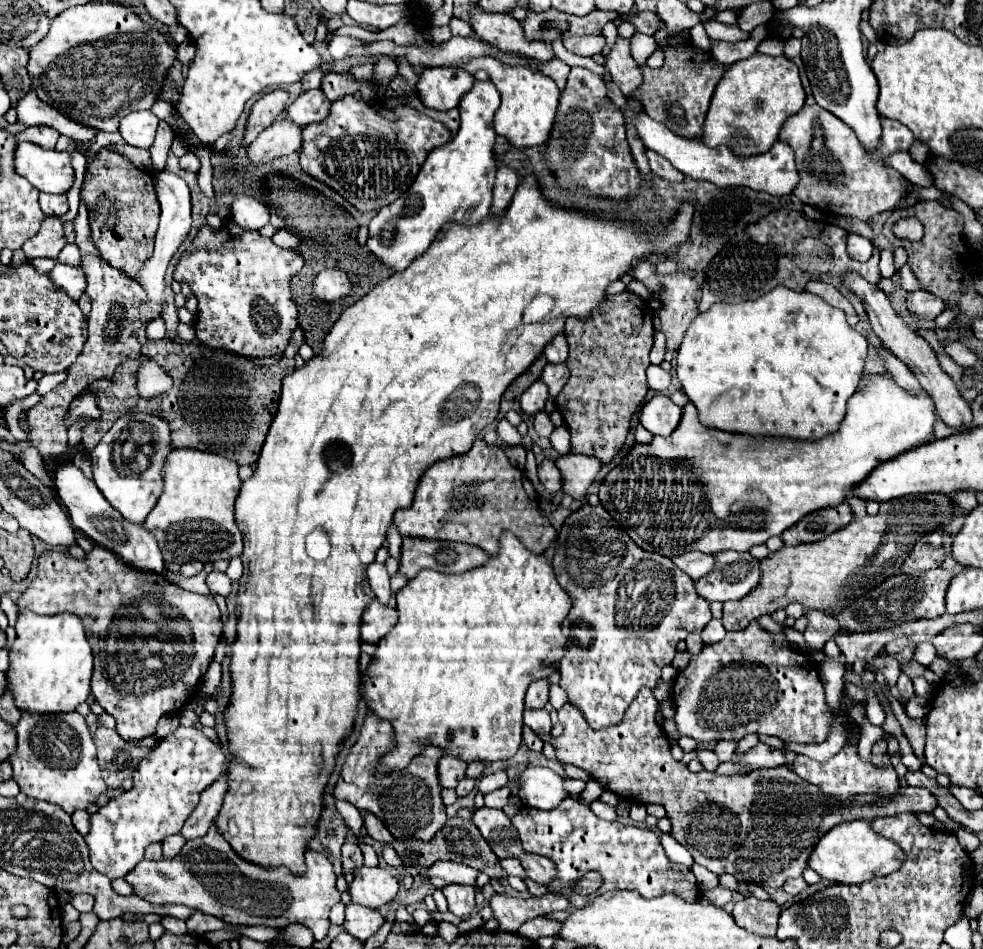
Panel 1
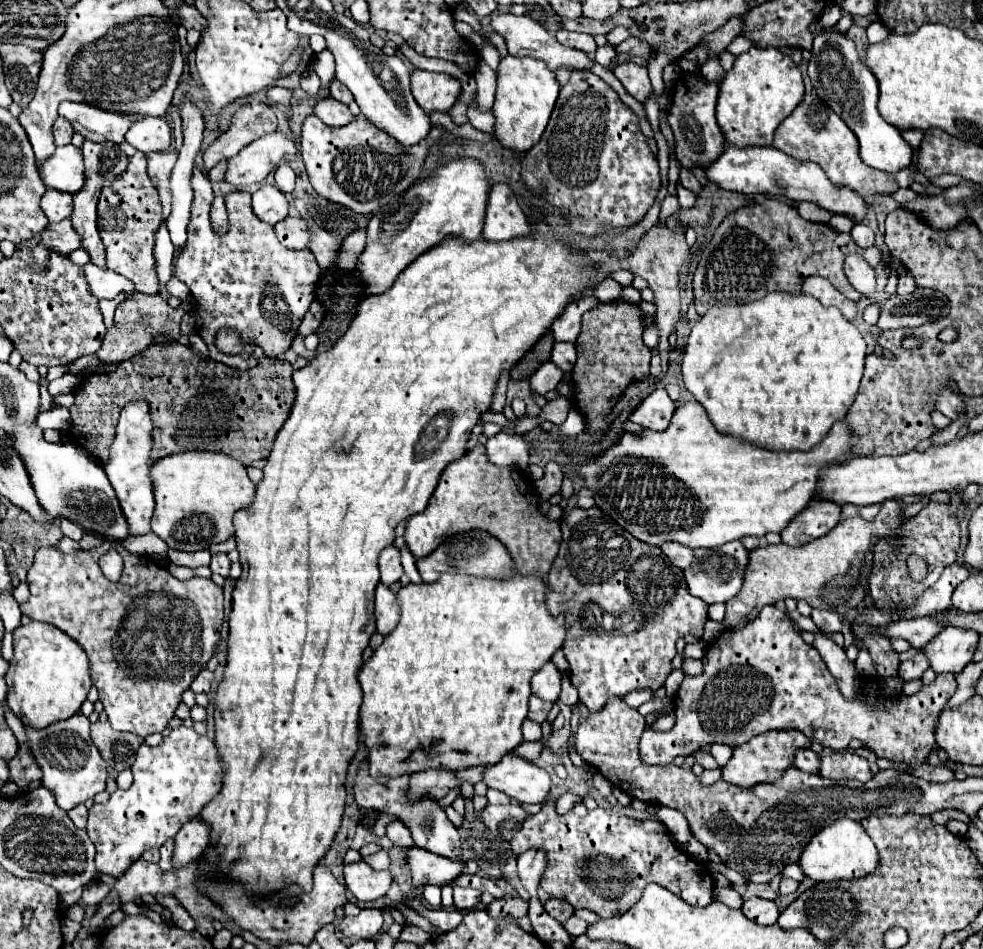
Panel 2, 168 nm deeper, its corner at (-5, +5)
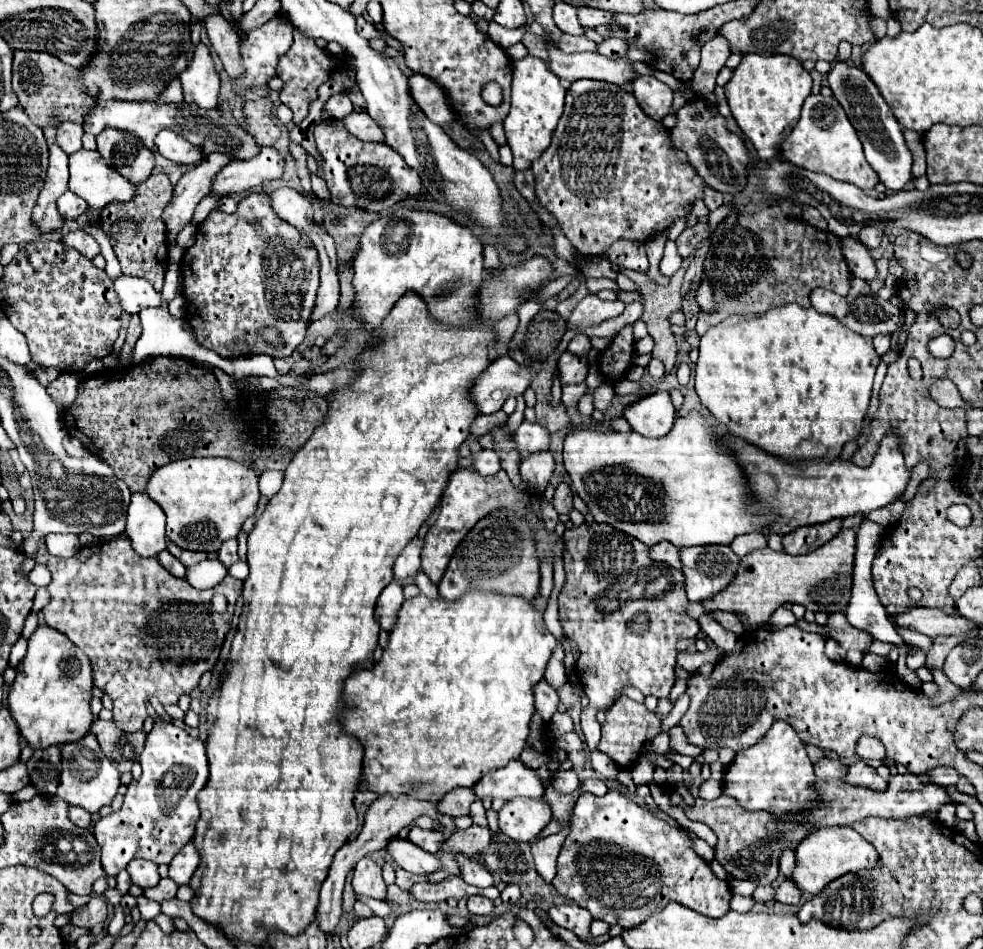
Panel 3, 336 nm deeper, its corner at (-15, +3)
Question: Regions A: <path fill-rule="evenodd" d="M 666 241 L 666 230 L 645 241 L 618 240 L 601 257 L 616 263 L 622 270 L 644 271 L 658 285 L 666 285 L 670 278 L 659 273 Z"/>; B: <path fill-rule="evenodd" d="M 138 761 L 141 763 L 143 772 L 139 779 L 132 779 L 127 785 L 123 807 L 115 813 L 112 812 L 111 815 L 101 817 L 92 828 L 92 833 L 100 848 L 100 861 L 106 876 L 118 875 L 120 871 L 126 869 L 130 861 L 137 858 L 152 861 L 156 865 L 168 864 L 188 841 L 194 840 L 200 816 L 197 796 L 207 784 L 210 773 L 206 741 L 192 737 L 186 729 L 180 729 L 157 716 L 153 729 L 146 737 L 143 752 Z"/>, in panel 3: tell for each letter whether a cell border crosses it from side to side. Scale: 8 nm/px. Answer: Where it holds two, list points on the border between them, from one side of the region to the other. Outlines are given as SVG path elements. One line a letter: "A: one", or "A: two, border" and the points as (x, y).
A: two, border (644, 241), (645, 252), (648, 258), (648, 269), (645, 271)
B: one

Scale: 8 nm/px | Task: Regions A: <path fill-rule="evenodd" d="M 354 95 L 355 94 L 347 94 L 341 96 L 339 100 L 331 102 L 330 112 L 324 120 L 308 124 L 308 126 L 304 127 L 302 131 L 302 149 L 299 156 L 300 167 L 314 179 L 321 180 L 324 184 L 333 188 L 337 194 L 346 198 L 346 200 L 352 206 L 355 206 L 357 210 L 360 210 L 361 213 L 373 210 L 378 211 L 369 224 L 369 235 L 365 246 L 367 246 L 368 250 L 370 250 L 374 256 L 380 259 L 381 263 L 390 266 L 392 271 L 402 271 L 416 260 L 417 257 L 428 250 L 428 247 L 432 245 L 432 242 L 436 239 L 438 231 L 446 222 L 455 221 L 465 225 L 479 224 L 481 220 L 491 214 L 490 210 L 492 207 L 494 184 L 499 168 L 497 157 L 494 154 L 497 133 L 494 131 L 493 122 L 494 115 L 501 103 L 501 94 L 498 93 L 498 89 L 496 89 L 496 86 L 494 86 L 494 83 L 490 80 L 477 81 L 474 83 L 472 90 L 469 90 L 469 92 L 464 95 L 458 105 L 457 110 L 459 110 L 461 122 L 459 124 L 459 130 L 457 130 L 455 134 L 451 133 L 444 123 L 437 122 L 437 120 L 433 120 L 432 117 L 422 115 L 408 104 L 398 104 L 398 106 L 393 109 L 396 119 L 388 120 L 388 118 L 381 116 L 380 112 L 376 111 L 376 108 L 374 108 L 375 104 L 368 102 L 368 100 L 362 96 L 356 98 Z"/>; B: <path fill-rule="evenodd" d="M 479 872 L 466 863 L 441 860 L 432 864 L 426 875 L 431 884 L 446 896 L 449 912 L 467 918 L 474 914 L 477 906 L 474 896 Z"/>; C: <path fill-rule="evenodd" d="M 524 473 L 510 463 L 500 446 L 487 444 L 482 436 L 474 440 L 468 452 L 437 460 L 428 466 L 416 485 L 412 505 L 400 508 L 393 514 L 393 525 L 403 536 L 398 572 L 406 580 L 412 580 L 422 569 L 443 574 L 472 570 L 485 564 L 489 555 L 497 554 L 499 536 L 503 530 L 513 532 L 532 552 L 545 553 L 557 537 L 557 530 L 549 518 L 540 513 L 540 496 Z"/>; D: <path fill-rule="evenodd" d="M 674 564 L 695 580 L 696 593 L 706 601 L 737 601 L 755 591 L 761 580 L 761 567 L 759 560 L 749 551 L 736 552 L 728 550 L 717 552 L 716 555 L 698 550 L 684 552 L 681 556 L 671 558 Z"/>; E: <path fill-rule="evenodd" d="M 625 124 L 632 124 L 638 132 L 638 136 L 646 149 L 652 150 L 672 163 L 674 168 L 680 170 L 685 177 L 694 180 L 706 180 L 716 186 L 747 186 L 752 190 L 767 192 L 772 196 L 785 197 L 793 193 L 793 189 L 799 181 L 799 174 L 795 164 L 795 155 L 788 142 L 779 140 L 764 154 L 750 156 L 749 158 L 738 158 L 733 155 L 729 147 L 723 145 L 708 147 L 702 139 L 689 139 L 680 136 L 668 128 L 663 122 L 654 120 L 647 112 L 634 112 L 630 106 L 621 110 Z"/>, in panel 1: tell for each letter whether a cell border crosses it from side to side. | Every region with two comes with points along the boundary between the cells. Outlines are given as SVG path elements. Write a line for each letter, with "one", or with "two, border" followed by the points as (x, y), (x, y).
A: two, border (454, 134), (447, 142), (435, 146), (427, 154), (405, 192), (379, 211)
B: two, border (474, 886), (470, 884), (447, 883), (440, 888)
C: two, border (403, 537), (408, 535), (472, 543), (478, 545), (488, 555)
D: two, border (715, 555), (715, 565), (706, 575), (695, 581)
E: one

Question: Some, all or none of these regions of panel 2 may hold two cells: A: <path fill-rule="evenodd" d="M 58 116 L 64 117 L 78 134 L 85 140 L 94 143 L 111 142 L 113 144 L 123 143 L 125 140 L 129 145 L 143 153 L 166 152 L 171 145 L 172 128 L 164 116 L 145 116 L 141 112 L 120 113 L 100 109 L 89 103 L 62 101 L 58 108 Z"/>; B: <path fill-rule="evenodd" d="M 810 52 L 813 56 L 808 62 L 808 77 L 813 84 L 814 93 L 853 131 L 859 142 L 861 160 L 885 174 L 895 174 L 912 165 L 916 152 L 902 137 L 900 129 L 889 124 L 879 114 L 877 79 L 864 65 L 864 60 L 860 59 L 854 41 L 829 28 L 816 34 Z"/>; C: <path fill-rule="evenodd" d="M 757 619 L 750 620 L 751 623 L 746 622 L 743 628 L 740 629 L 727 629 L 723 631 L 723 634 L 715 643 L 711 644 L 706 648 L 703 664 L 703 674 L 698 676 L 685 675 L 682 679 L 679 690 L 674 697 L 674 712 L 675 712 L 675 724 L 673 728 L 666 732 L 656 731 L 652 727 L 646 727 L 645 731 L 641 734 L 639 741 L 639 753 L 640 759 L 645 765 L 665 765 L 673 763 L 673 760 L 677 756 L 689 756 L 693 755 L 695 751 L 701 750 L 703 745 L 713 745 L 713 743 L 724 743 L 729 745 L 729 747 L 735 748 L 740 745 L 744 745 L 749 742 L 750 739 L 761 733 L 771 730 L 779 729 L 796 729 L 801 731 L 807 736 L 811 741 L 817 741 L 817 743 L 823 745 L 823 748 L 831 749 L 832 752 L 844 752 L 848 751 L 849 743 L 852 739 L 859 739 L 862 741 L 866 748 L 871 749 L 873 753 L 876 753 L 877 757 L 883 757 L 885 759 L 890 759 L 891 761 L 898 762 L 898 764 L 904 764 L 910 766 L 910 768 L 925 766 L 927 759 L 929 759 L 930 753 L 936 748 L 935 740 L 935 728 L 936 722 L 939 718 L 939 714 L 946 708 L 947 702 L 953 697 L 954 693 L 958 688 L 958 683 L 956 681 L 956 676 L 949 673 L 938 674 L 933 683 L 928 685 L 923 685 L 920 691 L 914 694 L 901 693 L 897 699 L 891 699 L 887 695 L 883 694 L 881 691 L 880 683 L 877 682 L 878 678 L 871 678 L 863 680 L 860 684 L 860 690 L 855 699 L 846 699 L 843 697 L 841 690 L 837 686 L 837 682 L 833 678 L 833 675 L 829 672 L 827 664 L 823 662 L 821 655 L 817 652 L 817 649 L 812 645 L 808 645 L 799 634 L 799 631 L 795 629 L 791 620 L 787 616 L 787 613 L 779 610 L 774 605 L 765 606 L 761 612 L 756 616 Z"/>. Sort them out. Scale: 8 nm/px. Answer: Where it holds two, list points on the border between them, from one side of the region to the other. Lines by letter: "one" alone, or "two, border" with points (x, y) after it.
A: two, border (145, 117), (137, 120), (126, 131), (126, 139)
B: one
C: one

